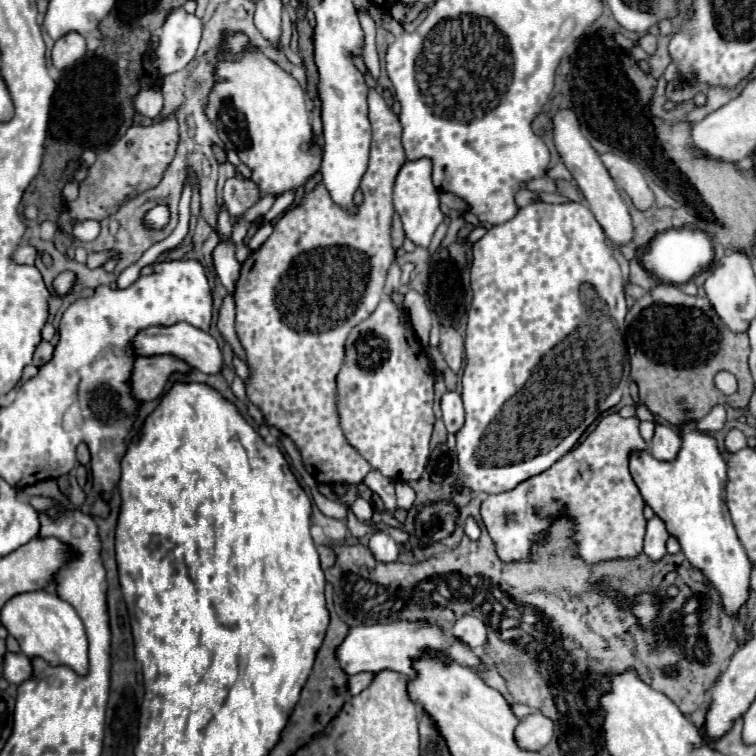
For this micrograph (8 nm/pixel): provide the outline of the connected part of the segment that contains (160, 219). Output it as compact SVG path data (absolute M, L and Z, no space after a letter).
M156 206L146 214L146 224L152 228L162 228L168 224L168 208L166 206Z

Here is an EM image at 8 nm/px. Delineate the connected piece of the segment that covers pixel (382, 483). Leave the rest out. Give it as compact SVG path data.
M372 470L372 472L368 472L368 476L364 478L364 484L382 498L386 512L392 514L392 512L398 508L398 506L396 506L396 494L394 494L394 482L392 482L392 480L388 480L388 478L384 478L380 472Z

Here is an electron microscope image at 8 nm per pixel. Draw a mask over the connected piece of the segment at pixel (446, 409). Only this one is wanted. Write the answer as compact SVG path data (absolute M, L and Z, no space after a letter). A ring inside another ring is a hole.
M446 392L442 396L442 420L448 432L458 432L460 424L464 424L464 408L458 392Z

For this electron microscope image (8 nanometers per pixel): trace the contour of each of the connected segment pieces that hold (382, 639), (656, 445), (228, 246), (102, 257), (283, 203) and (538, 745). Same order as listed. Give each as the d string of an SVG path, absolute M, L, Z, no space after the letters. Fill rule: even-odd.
M422 620L412 624L400 622L400 624L376 624L376 626L350 628L342 644L336 648L336 658L342 672L346 672L348 676L358 672L380 672L384 668L402 672L406 676L414 676L416 672L412 668L412 658L422 656L424 652L446 654L448 660L456 660L468 668L484 668L482 660L466 644L460 644L452 636L444 636L440 628L436 628L434 624L424 624Z
M656 422L654 438L650 440L650 448L648 450L658 460L674 460L678 450L680 450L680 436L676 434L676 430L670 424Z
M232 238L226 242L218 242L218 246L212 252L212 264L214 264L214 272L218 274L226 290L234 292L240 274L240 262L236 260L236 244L232 242Z
M104 250L104 252L90 252L88 254L88 268L98 268L98 266L102 266L106 260L110 260L110 258L114 258L118 252L116 250Z
M295 191L286 192L278 196L272 205L272 208L264 216L263 225L271 222L277 216L282 215L287 208L292 204L295 197Z
M530 714L522 718L514 730L514 740L518 748L528 752L542 750L554 734L554 722L542 714Z

